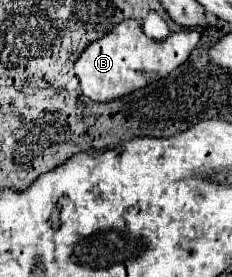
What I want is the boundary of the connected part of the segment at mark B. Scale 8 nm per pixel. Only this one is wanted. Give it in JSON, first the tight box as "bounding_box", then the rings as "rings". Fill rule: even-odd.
{"bounding_box":[74,18,200,102],"rings":[[[128,18],[104,34],[100,40],[90,42],[86,50],[80,54],[78,62],[74,64],[76,78],[80,80],[80,90],[94,102],[106,102],[120,98],[128,92],[134,92],[154,80],[168,76],[174,68],[184,64],[200,40],[200,32],[190,28],[180,28],[168,34],[164,40],[148,38],[142,30],[142,22],[136,18]]]}

